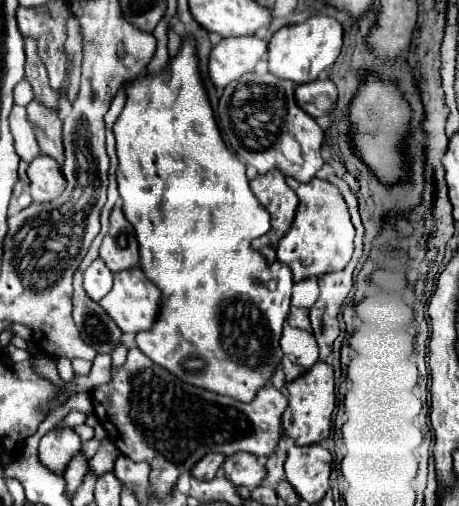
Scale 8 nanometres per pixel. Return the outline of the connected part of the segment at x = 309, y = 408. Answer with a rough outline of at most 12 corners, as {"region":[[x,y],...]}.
{"region":[[318,361],[288,383],[284,431],[320,443],[336,407],[334,367]]}

